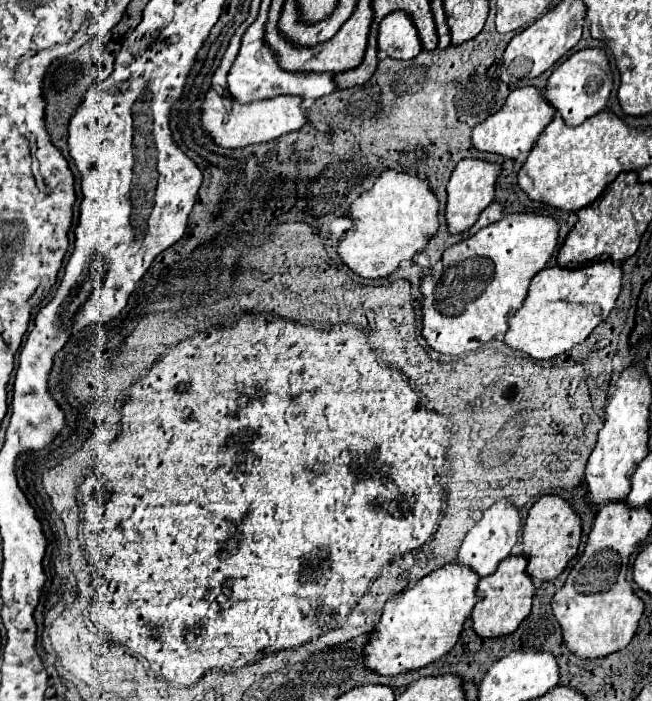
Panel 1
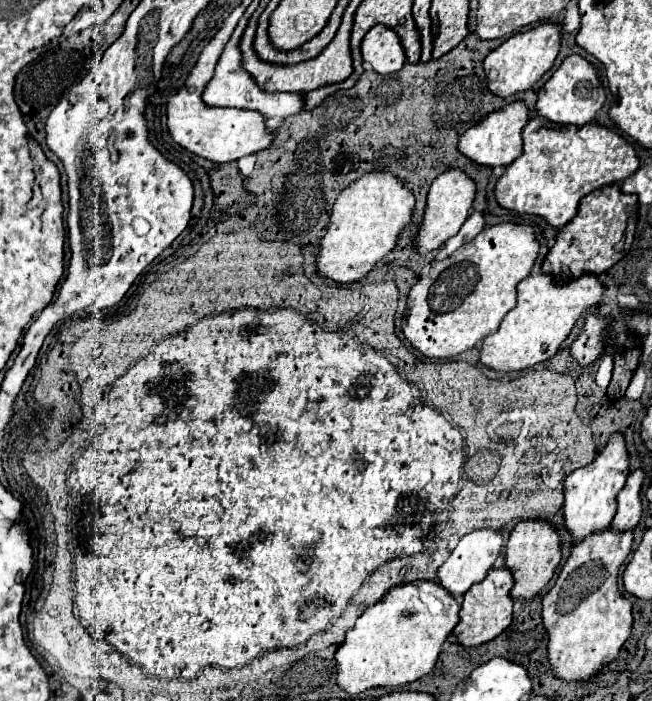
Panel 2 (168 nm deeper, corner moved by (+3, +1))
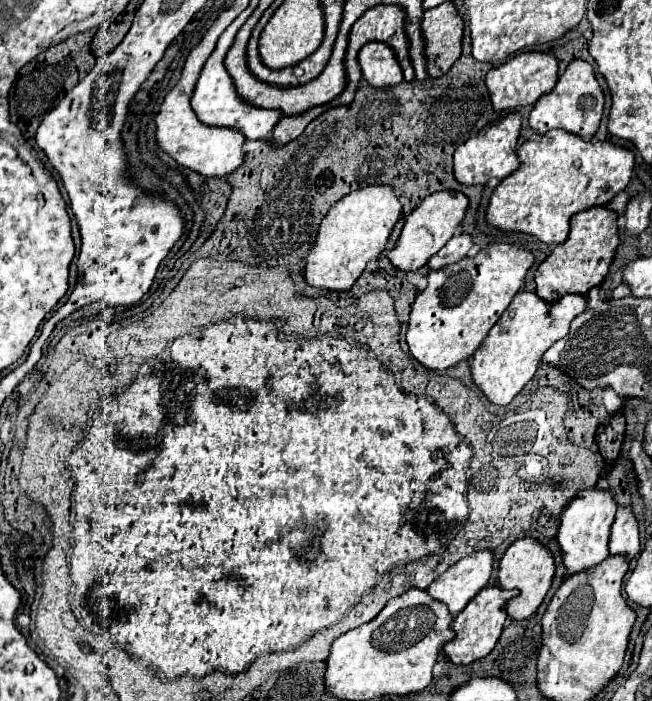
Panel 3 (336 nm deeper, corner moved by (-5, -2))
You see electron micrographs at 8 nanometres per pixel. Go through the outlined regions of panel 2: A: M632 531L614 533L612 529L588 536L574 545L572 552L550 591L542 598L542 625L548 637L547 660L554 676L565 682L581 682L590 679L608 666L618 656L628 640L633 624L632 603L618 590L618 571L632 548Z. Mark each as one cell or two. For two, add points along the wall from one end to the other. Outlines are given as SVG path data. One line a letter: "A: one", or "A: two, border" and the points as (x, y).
A: one

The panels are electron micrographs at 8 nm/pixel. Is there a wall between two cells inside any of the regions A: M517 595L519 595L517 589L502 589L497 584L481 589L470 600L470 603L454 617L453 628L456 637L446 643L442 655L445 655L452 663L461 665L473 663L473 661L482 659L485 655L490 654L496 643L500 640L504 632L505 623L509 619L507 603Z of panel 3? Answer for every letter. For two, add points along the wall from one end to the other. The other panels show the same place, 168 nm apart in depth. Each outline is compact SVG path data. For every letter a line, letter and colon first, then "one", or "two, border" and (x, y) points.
A: one

